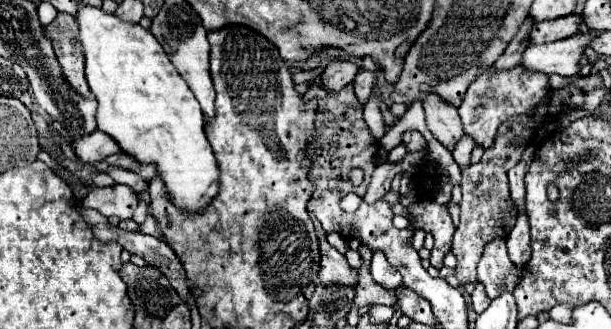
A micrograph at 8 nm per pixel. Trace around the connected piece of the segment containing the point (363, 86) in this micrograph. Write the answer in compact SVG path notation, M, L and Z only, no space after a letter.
M377 65L375 71L359 71L357 77L353 79L353 83L355 83L355 95L357 95L357 99L359 99L361 103L367 103L367 99L369 99L369 95L371 95L371 89L373 89L377 77L381 75L381 71L383 71L383 69Z

